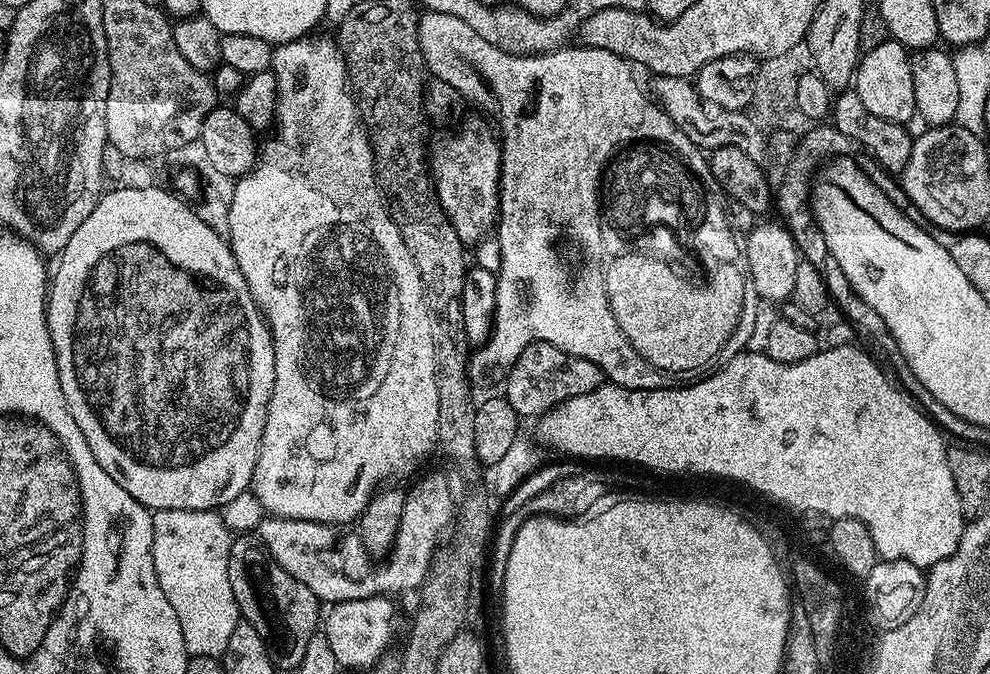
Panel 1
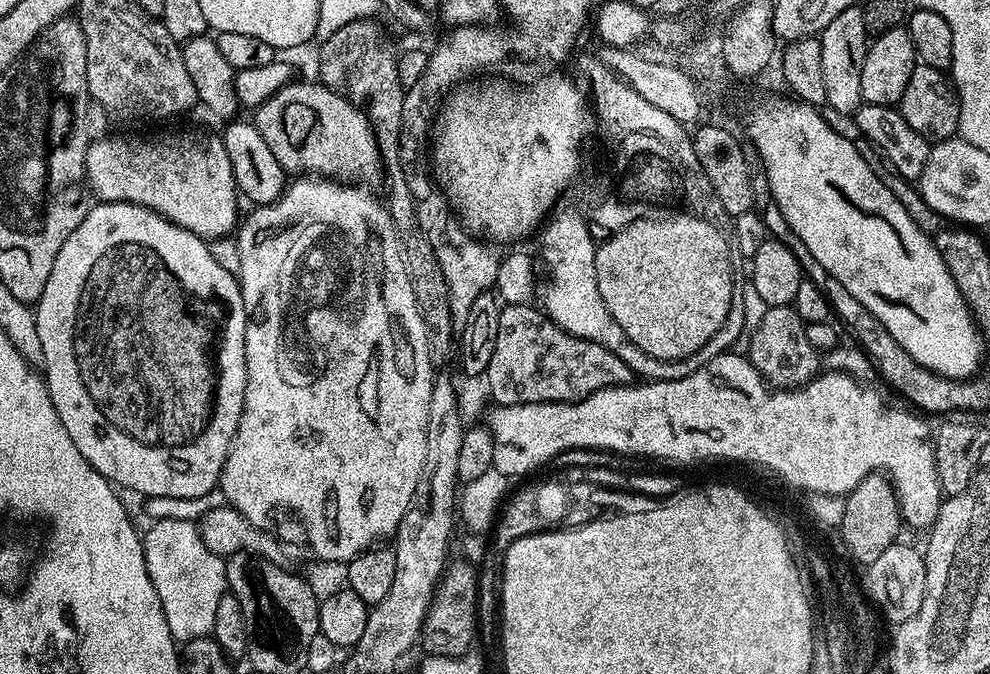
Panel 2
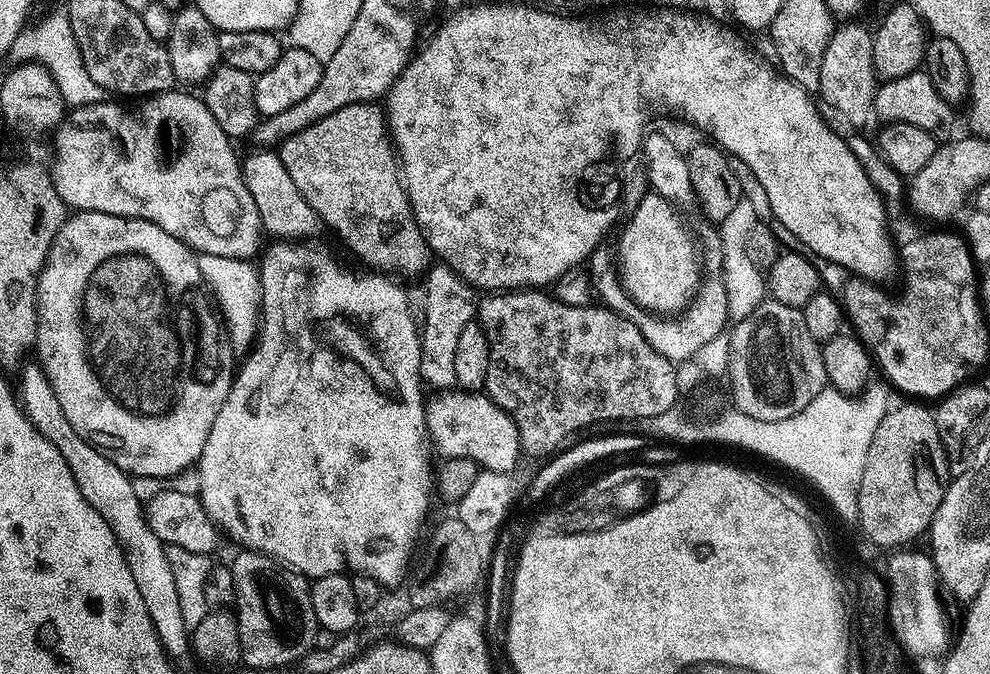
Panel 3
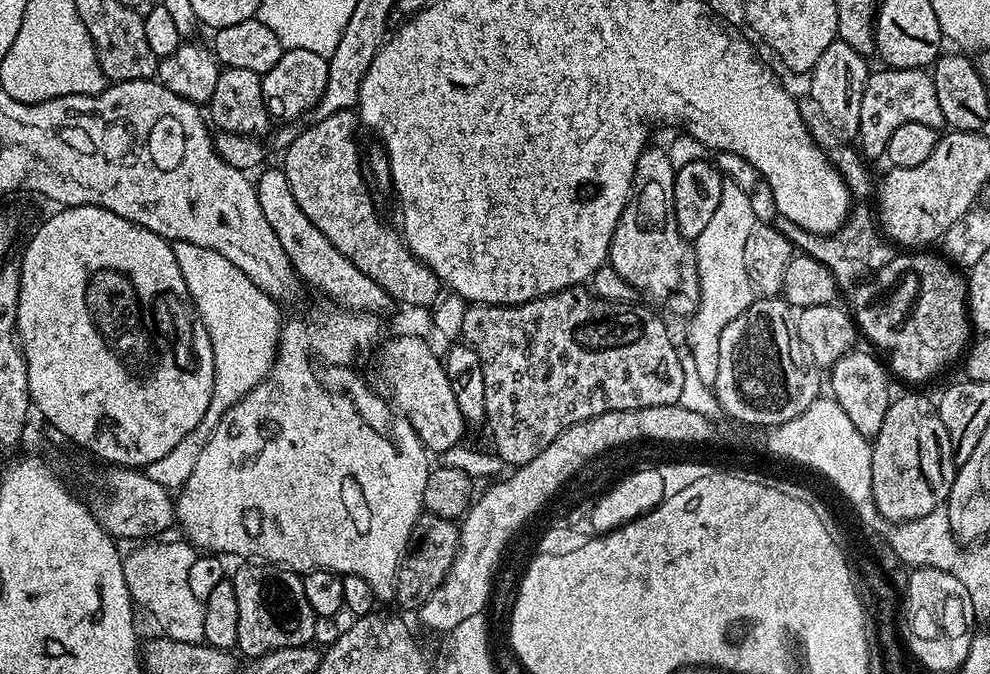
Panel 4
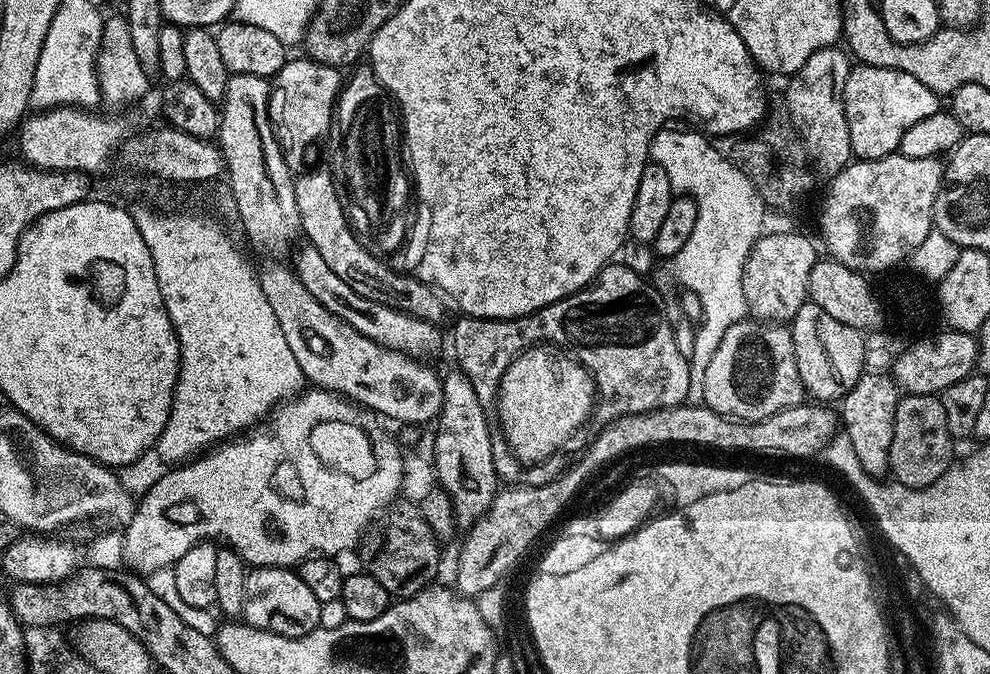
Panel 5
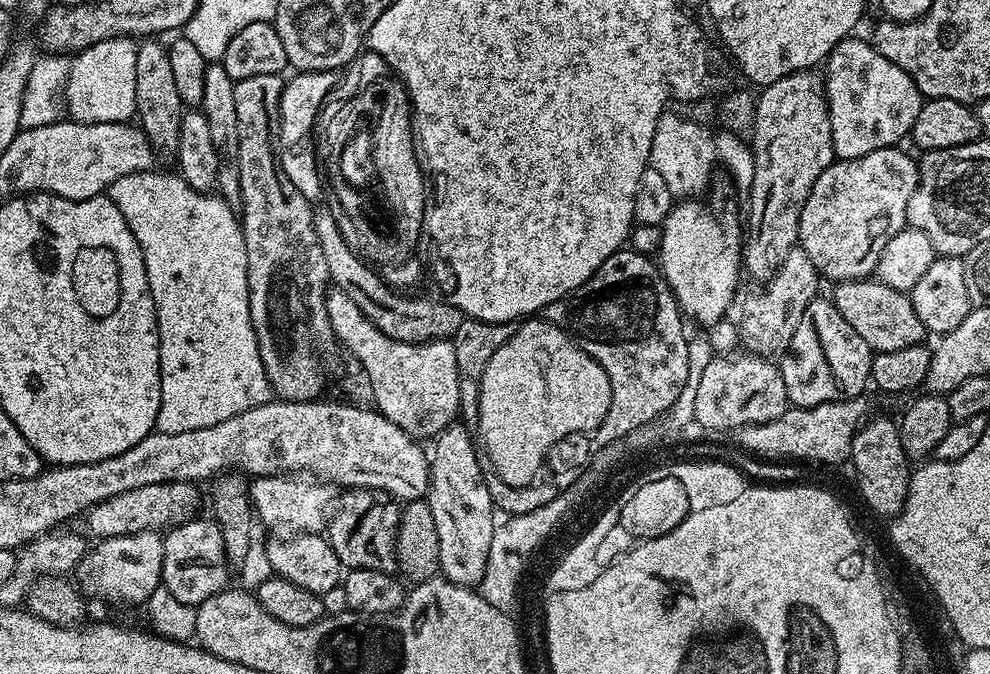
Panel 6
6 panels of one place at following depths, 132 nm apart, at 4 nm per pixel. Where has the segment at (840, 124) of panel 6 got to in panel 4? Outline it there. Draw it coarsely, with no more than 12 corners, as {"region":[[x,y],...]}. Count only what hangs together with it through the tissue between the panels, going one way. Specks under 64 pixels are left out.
{"region":[[927,71],[868,77],[858,110],[865,161],[888,151],[906,122],[945,127]]}

